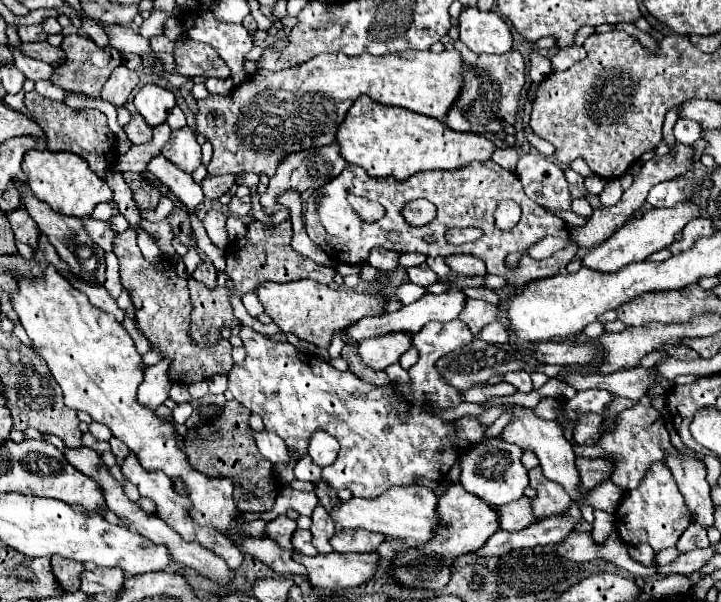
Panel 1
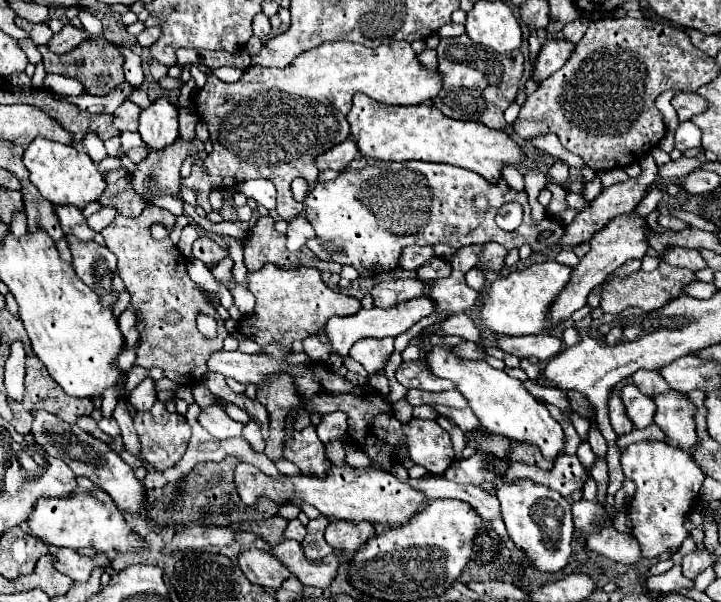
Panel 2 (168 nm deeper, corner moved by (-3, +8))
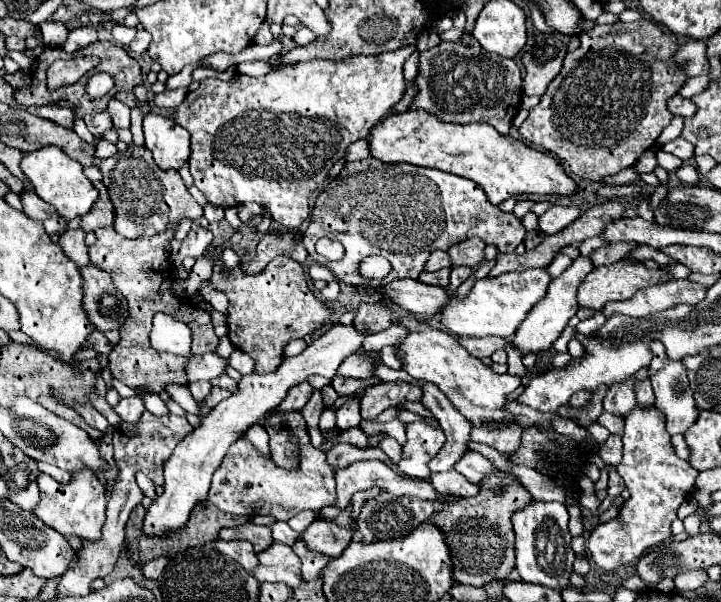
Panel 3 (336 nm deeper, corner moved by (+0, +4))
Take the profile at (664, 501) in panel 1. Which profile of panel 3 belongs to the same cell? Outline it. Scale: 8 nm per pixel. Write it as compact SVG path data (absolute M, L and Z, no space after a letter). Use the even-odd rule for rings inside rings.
M636 407L626 417L622 443L624 443L624 457L622 463L616 467L616 471L620 473L630 491L630 497L620 507L620 519L626 525L618 525L616 519L610 523L602 523L592 531L588 539L590 557L598 567L606 571L638 561L650 547L668 541L672 537L670 525L676 519L676 509L690 493L698 477L698 471L692 469L688 461L676 457L670 445L670 435L662 425L662 413L658 413L658 409L654 407L650 409Z

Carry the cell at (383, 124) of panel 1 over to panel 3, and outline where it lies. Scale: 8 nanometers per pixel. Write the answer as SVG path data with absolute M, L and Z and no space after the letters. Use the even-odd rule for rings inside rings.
M422 109L390 113L378 125L372 127L368 135L370 155L384 163L412 163L420 167L432 167L440 171L450 171L454 175L472 179L488 195L490 203L500 205L518 193L538 193L538 195L572 195L576 193L576 183L564 173L560 163L548 153L528 147L526 143L500 135L488 123L442 123L434 115Z

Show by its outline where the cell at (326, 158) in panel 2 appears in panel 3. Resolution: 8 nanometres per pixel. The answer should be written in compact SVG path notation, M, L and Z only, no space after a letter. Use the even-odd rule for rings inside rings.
M360 139L360 141L354 141L348 149L346 149L346 161L362 161L370 157L370 151L368 151L368 139Z

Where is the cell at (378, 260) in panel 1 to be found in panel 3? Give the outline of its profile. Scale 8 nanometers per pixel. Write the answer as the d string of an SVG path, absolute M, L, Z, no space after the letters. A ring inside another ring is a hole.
M434 251L434 253L430 253L430 257L424 265L424 271L440 271L440 269L450 267L450 265L452 263L450 263L450 257L446 251Z

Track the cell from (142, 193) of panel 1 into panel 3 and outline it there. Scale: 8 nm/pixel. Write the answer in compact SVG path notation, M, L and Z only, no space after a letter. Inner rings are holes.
M96 181L94 183L96 185L96 189L100 191L100 195L98 195L98 201L96 201L96 205L82 217L82 229L84 231L96 231L98 227L110 227L110 225L114 225L114 205L112 205L112 201L110 201L110 195L108 195L108 189L106 189L106 185L102 183L102 181Z

